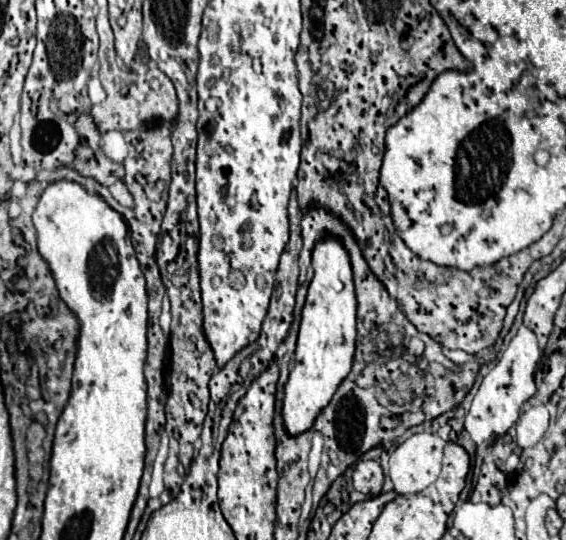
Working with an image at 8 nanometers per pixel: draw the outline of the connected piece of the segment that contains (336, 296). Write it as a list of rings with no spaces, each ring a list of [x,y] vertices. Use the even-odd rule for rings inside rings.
[[[322,236],[312,250],[314,278],[308,286],[306,304],[302,308],[300,332],[296,342],[296,366],[284,386],[284,424],[288,434],[296,436],[312,428],[316,416],[330,402],[340,382],[348,376],[356,342],[356,292],[352,282],[352,266],[346,248],[336,236]]]

